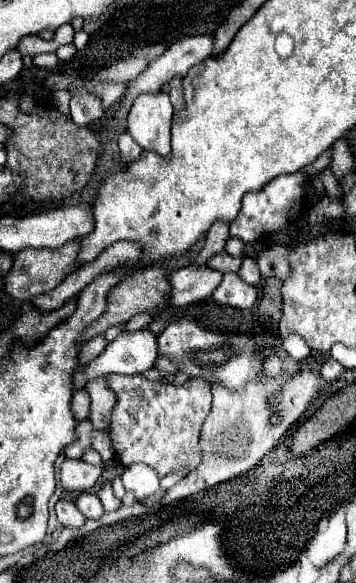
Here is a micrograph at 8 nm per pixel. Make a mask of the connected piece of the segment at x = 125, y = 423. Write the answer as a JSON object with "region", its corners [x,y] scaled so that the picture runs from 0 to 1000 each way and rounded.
{"region":[[[312,640],[301,660],[329,681],[306,750],[329,787],[351,801],[407,794],[435,804],[447,818],[463,818],[503,798],[531,798],[531,804],[559,798],[559,743],[593,702],[593,660],[576,650],[542,647],[520,660],[492,664],[452,654],[419,654],[402,643]]]}

